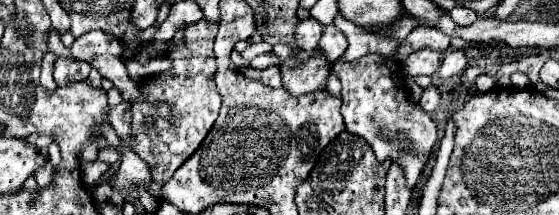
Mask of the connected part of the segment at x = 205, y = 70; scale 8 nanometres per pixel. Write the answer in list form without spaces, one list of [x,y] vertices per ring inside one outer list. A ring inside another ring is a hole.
[[[198,21],[192,23],[186,28],[186,45],[178,47],[174,51],[168,53],[168,59],[172,63],[172,67],[160,75],[152,75],[146,77],[140,83],[142,93],[148,97],[148,103],[134,103],[132,105],[132,133],[134,133],[134,143],[132,143],[132,151],[136,151],[140,155],[140,159],[144,159],[152,171],[154,183],[150,187],[150,193],[158,199],[160,197],[160,187],[174,175],[174,171],[198,149],[198,145],[202,143],[202,139],[206,137],[206,133],[210,131],[210,127],[214,125],[218,111],[220,111],[220,95],[216,93],[216,83],[212,81],[214,73],[216,73],[216,55],[212,53],[212,45],[214,45],[214,37],[218,32],[216,23],[208,23],[208,21]],[[166,99],[166,103],[170,103],[174,109],[174,117],[170,121],[164,121],[160,117],[156,117],[156,125],[154,129],[144,129],[142,125],[142,117],[144,115],[154,115],[154,101],[162,101]]]

